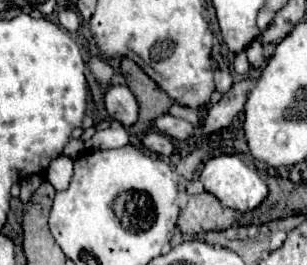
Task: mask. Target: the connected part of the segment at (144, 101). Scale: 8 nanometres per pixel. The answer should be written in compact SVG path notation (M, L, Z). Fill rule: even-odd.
M121 58L121 72L139 102L139 122L151 128L155 118L167 114L173 100L133 60Z

